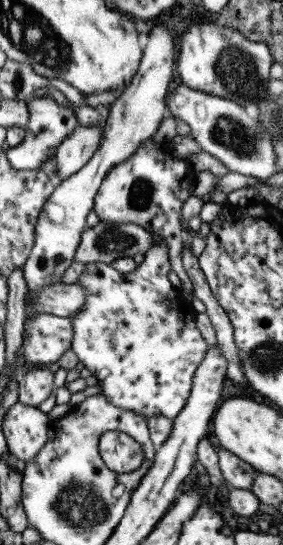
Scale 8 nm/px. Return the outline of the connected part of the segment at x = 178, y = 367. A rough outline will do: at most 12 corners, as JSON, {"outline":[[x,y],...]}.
{"outline":[[154,234],[86,263],[70,350],[107,403],[173,420],[207,348]]}

